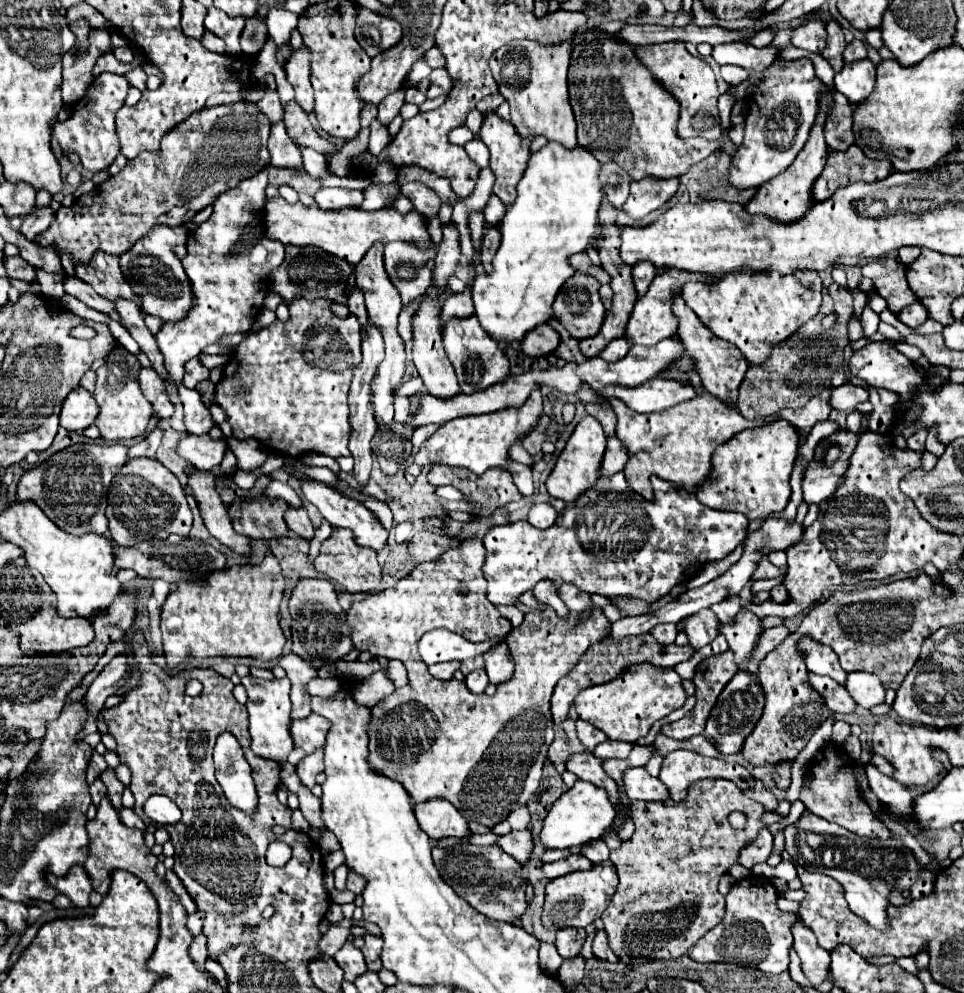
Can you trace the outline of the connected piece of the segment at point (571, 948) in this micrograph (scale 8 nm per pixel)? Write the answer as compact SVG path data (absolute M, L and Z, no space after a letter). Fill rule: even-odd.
M577 928L557 930L555 946L557 946L557 950L563 958L571 958L571 956L577 956L581 952L581 946L583 946L585 938L579 938L579 934L583 934L583 930L577 930Z

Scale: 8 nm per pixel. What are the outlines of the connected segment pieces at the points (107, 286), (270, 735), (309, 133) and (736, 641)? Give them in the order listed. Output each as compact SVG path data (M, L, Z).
M97 252L95 256L97 256L97 266L93 266L93 262L77 264L75 274L81 280L89 282L95 288L95 292L107 300L129 298L139 304L139 298L133 294L127 278L123 276L119 268L119 258L113 254L105 254L105 252Z
M245 676L241 678L241 684L247 690L247 710L249 710L249 736L251 736L251 746L249 750L255 756L285 764L289 752L293 750L293 740L289 734L289 722L291 722L291 700L289 700L289 682L287 676L277 680L261 680L255 676Z
M295 100L287 102L287 104L283 106L283 110L285 110L283 122L285 122L287 134L289 134L289 138L291 138L299 148L313 148L313 150L317 150L317 152L321 152L321 154L325 154L325 156L337 152L337 146L335 146L333 142L325 140L323 136L319 136L319 134L313 130L307 112L305 112Z
M741 608L731 622L719 622L719 632L727 638L729 648L735 652L737 666L741 670L751 670L747 658L755 646L755 638L763 632L759 618L751 610Z

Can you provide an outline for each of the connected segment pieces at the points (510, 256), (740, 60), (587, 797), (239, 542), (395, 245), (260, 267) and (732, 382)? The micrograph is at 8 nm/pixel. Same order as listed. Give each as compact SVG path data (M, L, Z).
M549 142L539 152L531 154L527 170L517 184L517 200L507 208L501 220L501 246L493 258L493 274L483 274L475 278L471 286L475 316L481 326L495 338L505 342L517 342L531 328L547 322L553 316L551 304L563 286L563 282L573 276L573 268L569 266L569 256L585 250L589 238L601 232L597 222L599 208L607 194L599 184L599 168L601 162L587 148L565 148L559 142Z
M727 42L713 46L713 60L717 64L737 64L747 68L753 74L763 72L767 66L773 64L777 50L771 46L765 48L755 48L745 42Z
M577 780L575 786L567 790L547 812L539 838L545 848L565 850L599 838L605 832L605 828L613 824L613 820L615 820L615 810L607 798L607 792L603 788L591 786L589 782Z
M191 470L189 488L201 508L201 516L211 536L215 536L221 544L229 546L237 554L249 554L249 544L247 544L249 538L231 532L231 522L227 518L227 506L221 502L213 486L213 474Z
M391 242L385 246L385 270L393 282L393 286L399 290L403 306L411 304L415 298L419 298L431 284L431 270L427 268L427 262L433 258L433 250L431 254L423 254L423 250L415 250L415 246L403 246L403 242Z
M267 170L247 182L241 182L235 190L229 190L213 202L213 214L189 234L187 256L181 260L185 274L191 280L193 306L183 320L163 322L161 330L155 334L159 350L165 358L169 384L177 390L183 402L185 430L189 434L207 434L215 422L201 394L196 389L183 386L185 362L201 354L205 346L217 344L223 336L247 332L253 326L259 306L263 308L269 274L283 262L285 256L283 244L267 238L265 234L261 212L267 202L265 188Z
M679 292L673 294L673 314L677 316L679 320L679 330L677 330L677 336L679 340L683 342L685 350L691 354L693 358L693 364L695 364L695 372L701 376L701 382L703 382L703 388L707 392L711 392L715 398L719 398L723 404L727 406L735 406L737 402L737 388L749 368L749 360L741 354L741 350L727 342L727 340L721 340L717 338L697 316L695 312L685 304L683 296Z

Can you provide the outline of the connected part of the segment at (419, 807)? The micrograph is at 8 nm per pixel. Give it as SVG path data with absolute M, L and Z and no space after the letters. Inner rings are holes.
M433 798L427 802L419 802L413 806L415 818L423 832L429 834L431 840L441 838L465 838L469 834L467 820L461 816L461 812L445 798Z

